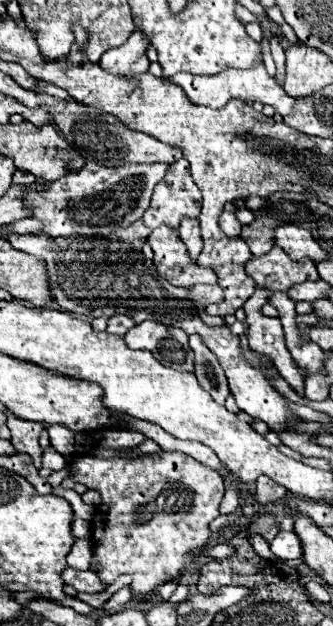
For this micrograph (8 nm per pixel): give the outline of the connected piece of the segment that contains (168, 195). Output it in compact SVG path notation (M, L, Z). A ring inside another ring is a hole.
M178 159L156 185L150 207L142 219L148 229L156 229L162 223L170 229L178 229L182 219L198 219L200 207L202 195L190 177L190 163Z

